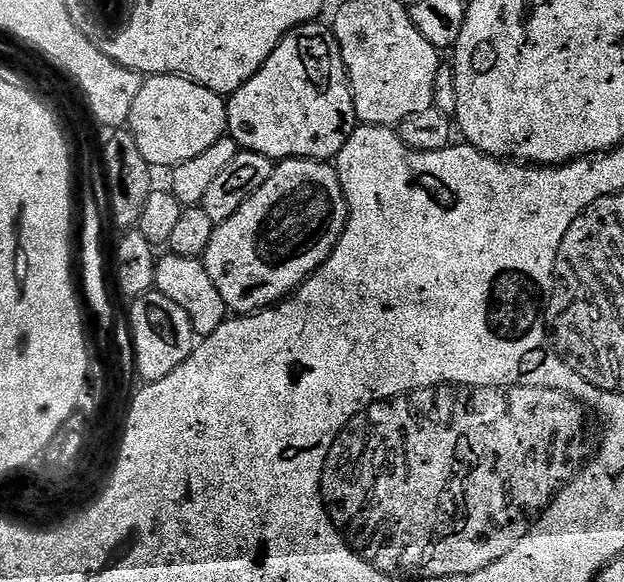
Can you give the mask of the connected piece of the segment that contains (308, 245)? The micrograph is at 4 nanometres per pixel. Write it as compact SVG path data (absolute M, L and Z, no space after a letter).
M295 158L281 160L253 196L246 198L230 218L213 227L210 246L206 246L202 263L206 266L206 274L210 274L210 282L218 286L218 294L222 294L222 302L226 302L229 313L262 312L291 296L322 267L347 224L348 203L344 201L340 176L331 163Z

